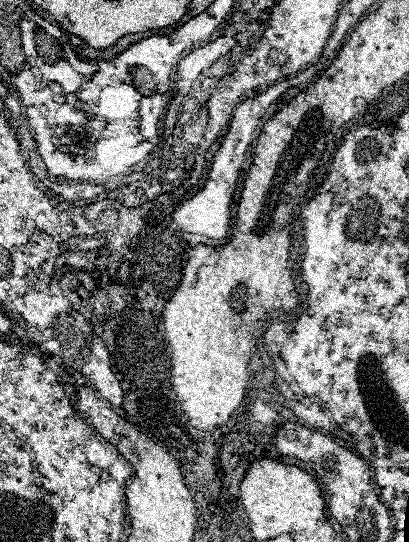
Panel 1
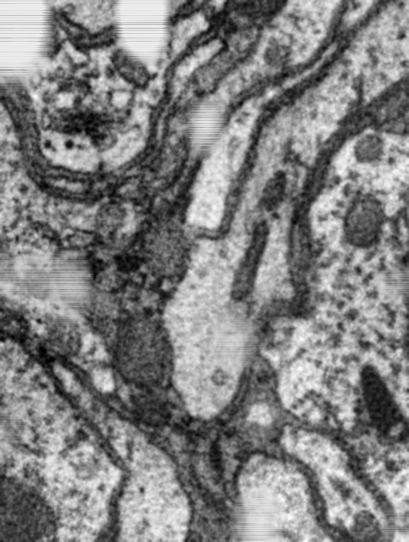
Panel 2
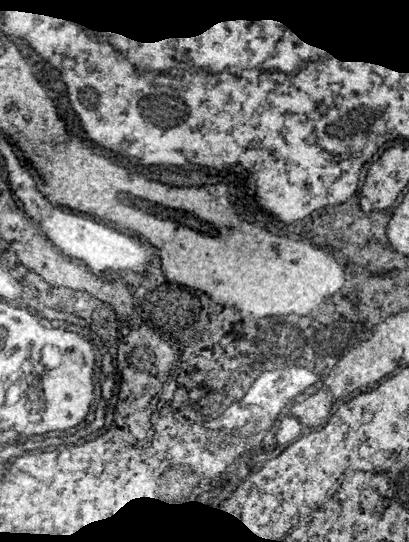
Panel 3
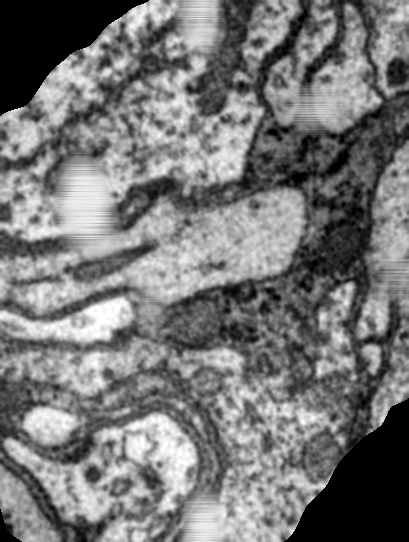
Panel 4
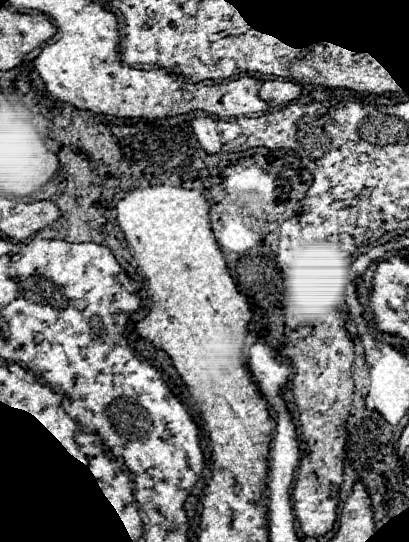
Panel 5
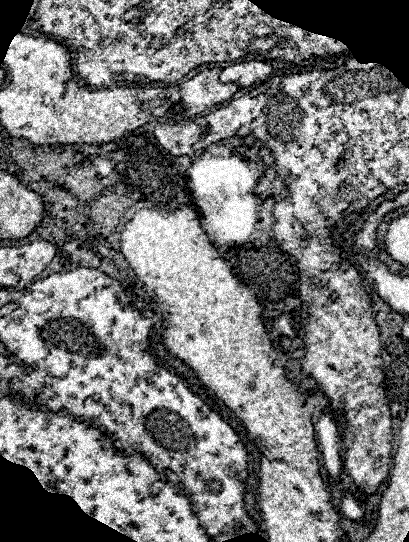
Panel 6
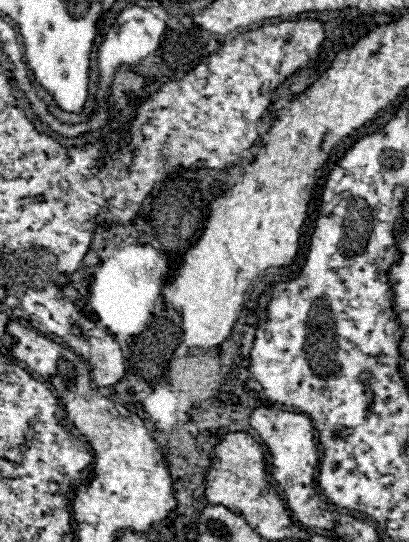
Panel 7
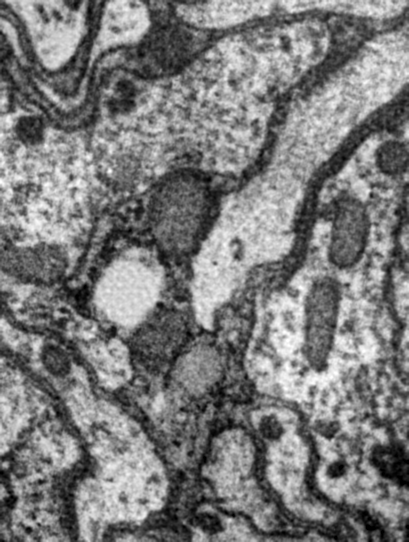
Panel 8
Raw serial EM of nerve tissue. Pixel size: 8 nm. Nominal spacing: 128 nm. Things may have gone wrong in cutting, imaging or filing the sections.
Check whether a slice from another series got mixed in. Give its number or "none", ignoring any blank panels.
none

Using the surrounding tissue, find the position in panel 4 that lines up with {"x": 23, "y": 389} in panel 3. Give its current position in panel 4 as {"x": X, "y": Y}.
{"x": 144, "y": 478}

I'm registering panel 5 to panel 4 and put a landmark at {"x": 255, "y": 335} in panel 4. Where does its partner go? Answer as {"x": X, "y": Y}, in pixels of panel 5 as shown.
{"x": 260, "y": 211}

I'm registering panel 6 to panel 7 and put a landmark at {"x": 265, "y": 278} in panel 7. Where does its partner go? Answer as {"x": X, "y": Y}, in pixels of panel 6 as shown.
{"x": 169, "y": 321}

